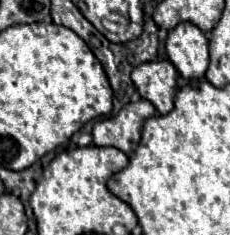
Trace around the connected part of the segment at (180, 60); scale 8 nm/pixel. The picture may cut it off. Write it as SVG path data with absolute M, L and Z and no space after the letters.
M189 22L175 26L167 36L165 48L167 58L183 78L199 80L205 76L209 66L209 48L207 36L197 26Z

